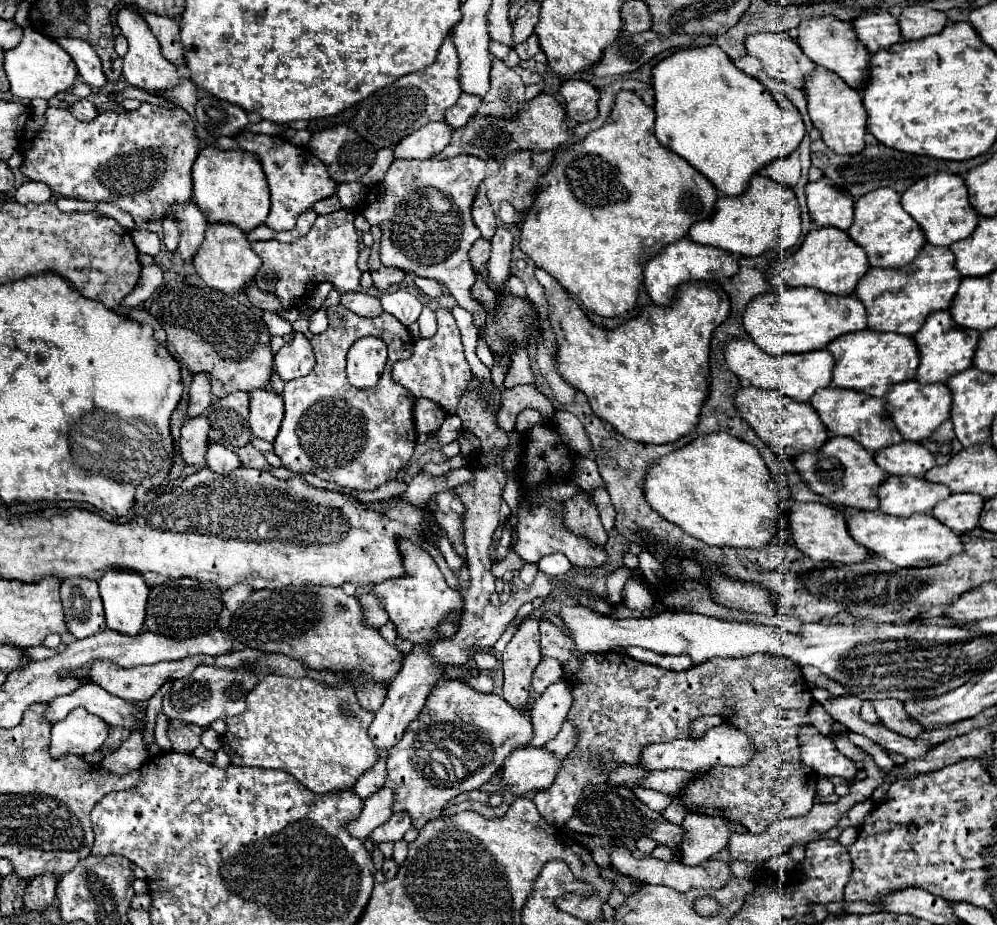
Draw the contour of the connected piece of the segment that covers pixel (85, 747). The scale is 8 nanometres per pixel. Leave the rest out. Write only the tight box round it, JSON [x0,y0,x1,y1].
[50,708,108,756]

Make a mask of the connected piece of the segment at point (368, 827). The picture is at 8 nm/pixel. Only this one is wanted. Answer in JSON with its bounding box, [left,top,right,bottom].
[348,788,392,838]

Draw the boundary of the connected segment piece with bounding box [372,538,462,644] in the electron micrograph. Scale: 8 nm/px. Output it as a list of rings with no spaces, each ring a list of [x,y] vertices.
[[[398,538],[398,548],[402,552],[402,564],[406,568],[406,576],[394,578],[382,584],[374,584],[372,592],[374,596],[382,602],[386,614],[396,626],[396,632],[400,638],[410,640],[410,642],[426,642],[436,638],[436,626],[440,620],[450,612],[462,606],[462,596],[458,590],[452,590],[446,582],[444,576],[440,574],[436,562],[432,556],[422,550],[420,546],[412,544],[406,538]]]

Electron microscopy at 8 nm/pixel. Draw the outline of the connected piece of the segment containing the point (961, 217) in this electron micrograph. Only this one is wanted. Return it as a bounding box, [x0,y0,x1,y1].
[902,172,978,246]

